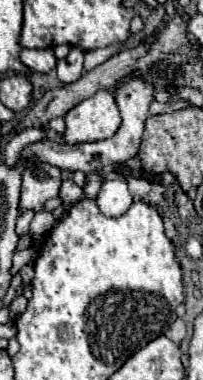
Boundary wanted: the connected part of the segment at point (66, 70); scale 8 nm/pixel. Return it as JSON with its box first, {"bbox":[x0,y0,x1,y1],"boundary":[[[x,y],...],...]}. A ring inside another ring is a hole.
{"bbox":[56,48,84,84],"boundary":[[[70,48],[68,56],[58,60],[56,70],[58,70],[58,78],[64,84],[76,82],[82,76],[82,62],[84,62],[84,52],[80,48]]]}

